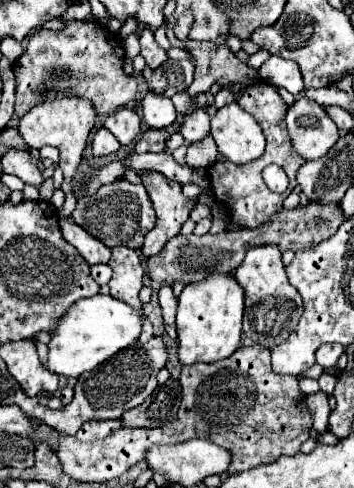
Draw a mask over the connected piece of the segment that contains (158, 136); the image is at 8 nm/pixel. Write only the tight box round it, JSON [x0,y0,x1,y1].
[135,116,183,152]

